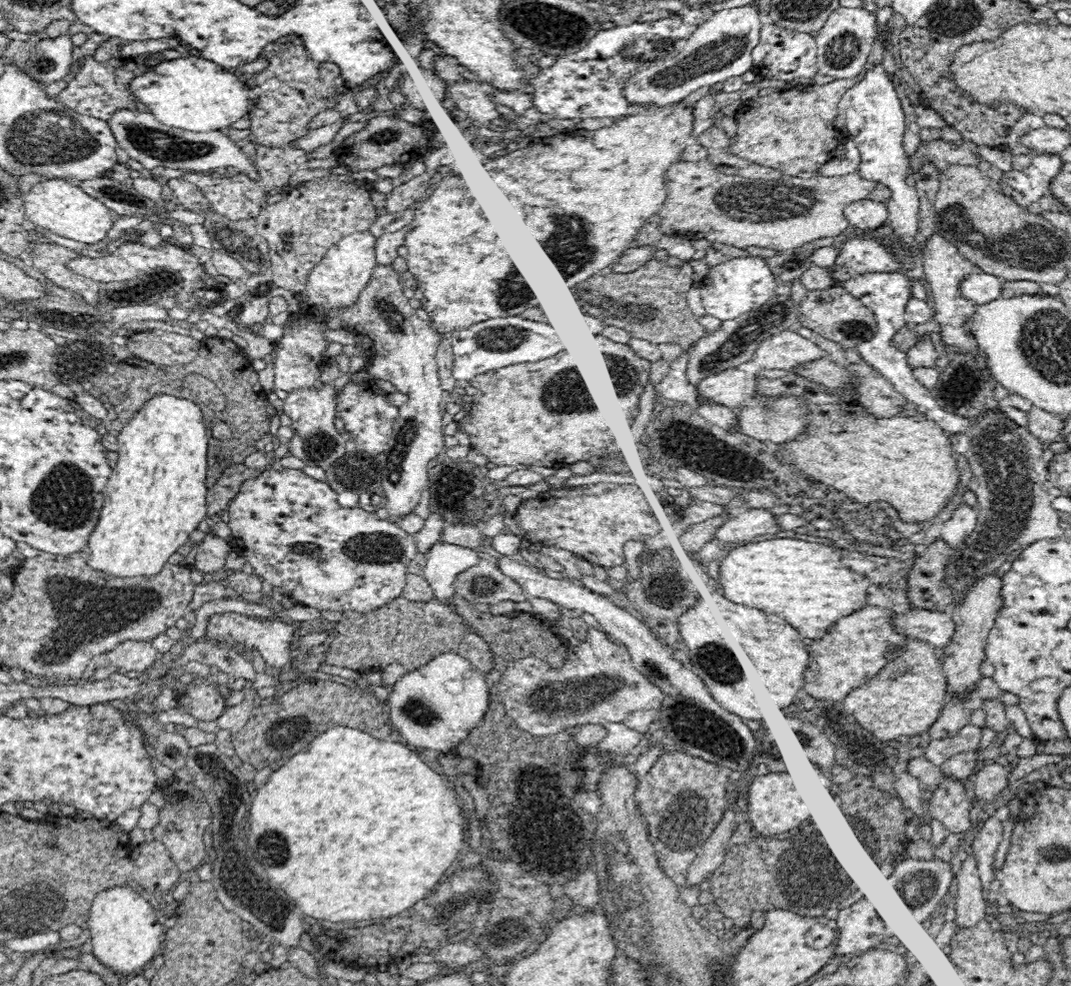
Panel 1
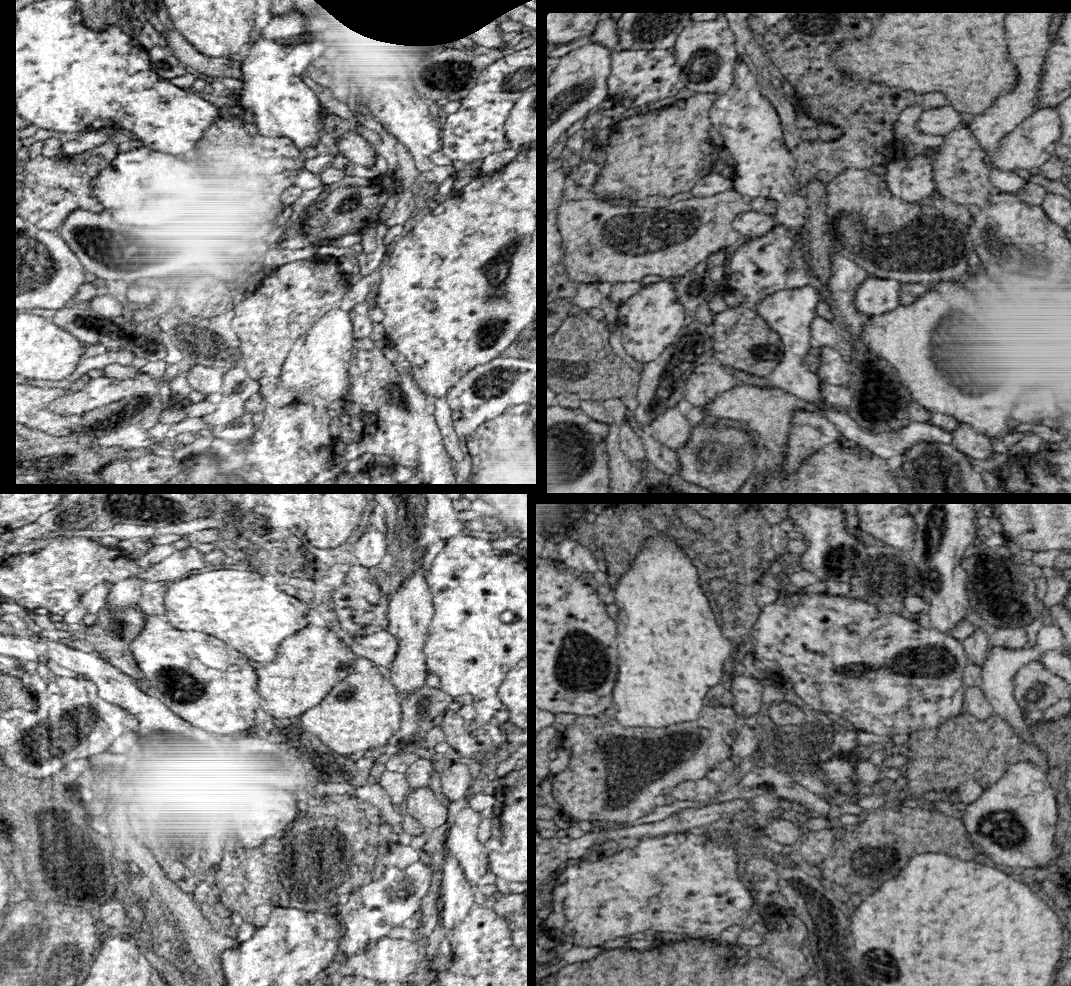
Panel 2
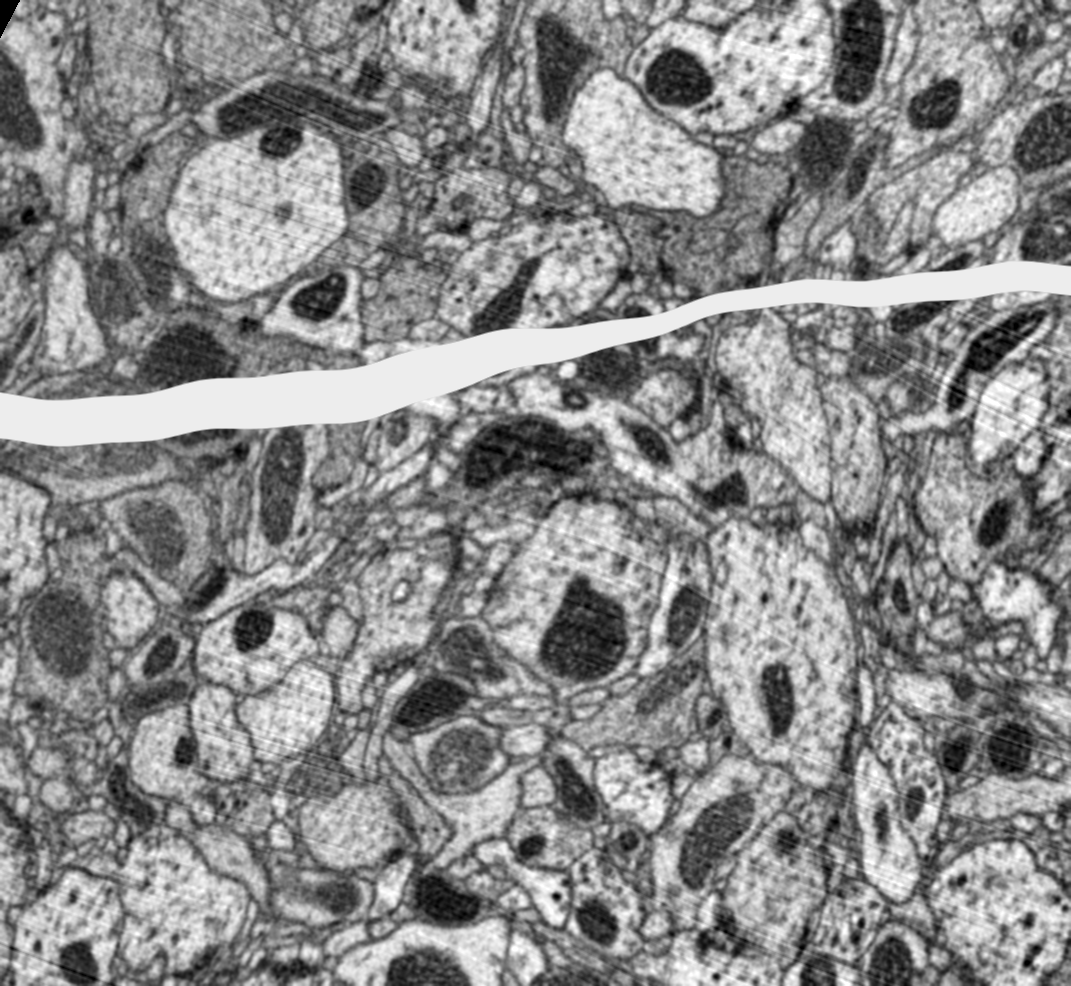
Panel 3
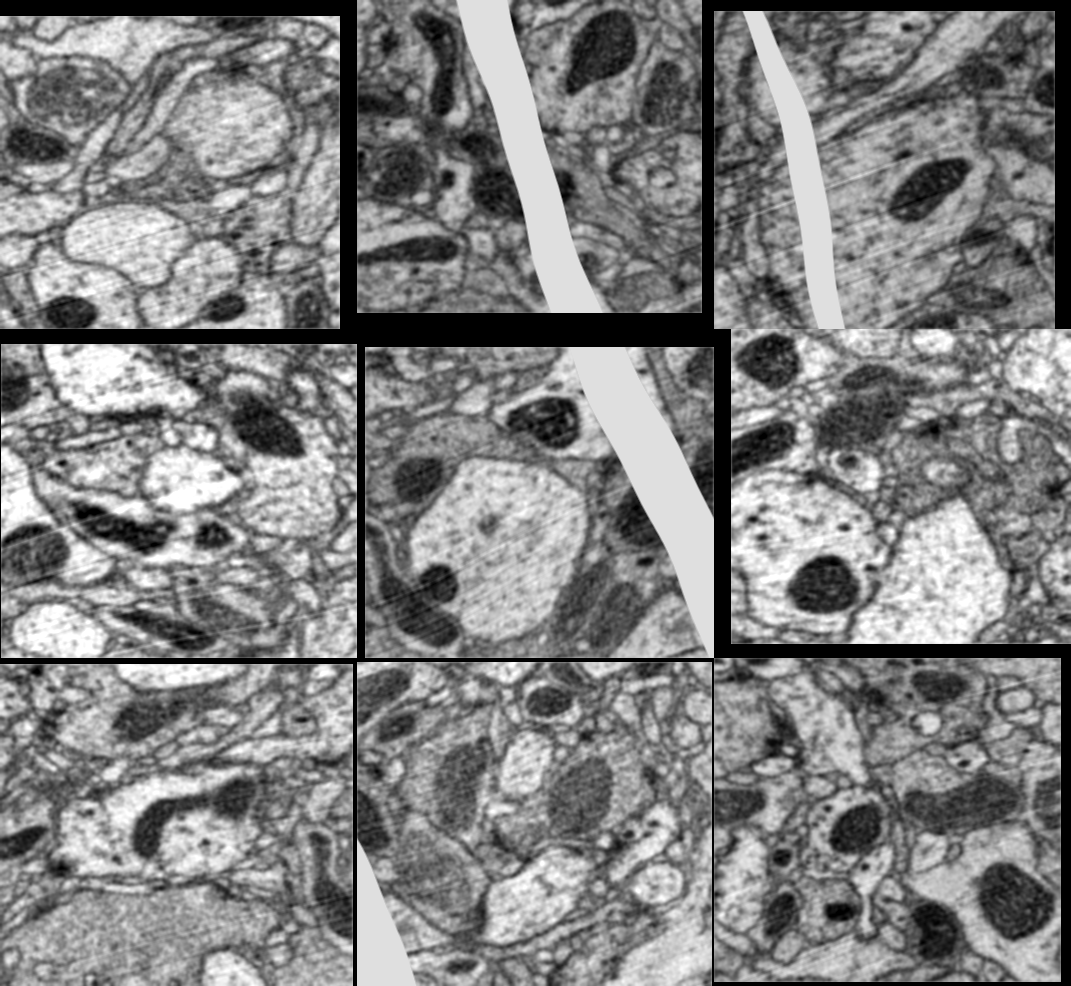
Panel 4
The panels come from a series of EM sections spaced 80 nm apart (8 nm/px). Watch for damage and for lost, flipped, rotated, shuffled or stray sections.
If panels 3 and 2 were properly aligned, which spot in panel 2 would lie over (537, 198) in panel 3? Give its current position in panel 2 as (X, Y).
(775, 709)

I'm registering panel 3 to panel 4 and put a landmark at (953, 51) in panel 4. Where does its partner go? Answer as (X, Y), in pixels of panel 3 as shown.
(868, 786)

